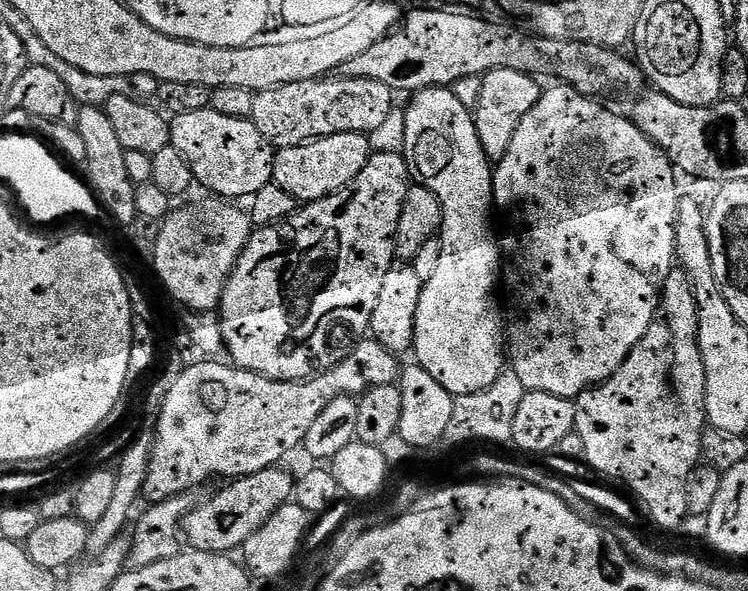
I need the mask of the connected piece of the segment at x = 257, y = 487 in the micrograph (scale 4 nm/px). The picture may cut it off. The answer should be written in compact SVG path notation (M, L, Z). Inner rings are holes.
M273 466L225 483L221 492L213 494L209 500L191 507L180 520L180 534L183 543L193 552L218 552L232 554L243 549L244 543L270 518L282 505L289 503L294 496L294 476L284 466Z

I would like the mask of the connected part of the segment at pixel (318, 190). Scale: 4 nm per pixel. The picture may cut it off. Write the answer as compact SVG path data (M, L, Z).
M363 132L322 136L318 140L309 140L307 144L279 149L272 162L272 179L298 202L321 200L341 192L350 181L358 178L369 155L368 136Z

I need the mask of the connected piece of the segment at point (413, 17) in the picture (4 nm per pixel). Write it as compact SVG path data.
M440 8L409 11L398 27L374 42L366 54L358 54L358 58L350 58L350 62L342 65L339 75L350 80L382 82L396 94L415 94L424 88L447 88L462 78L483 77L484 73L499 68L526 72L537 78L553 76L553 81L593 98L628 96L645 87L646 77L640 71L639 63L628 61L623 51L586 42L542 38L516 26L507 28L504 25L507 23L492 18L479 20L476 14L459 11L443 12Z

